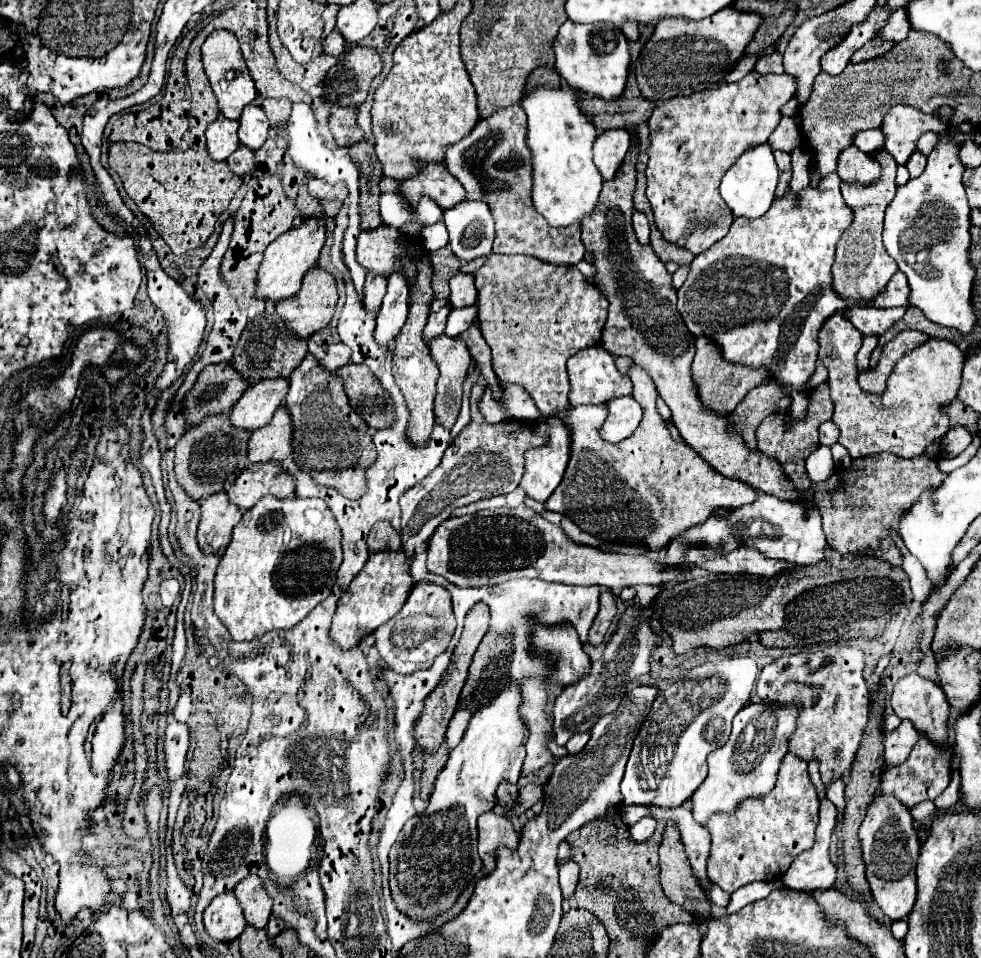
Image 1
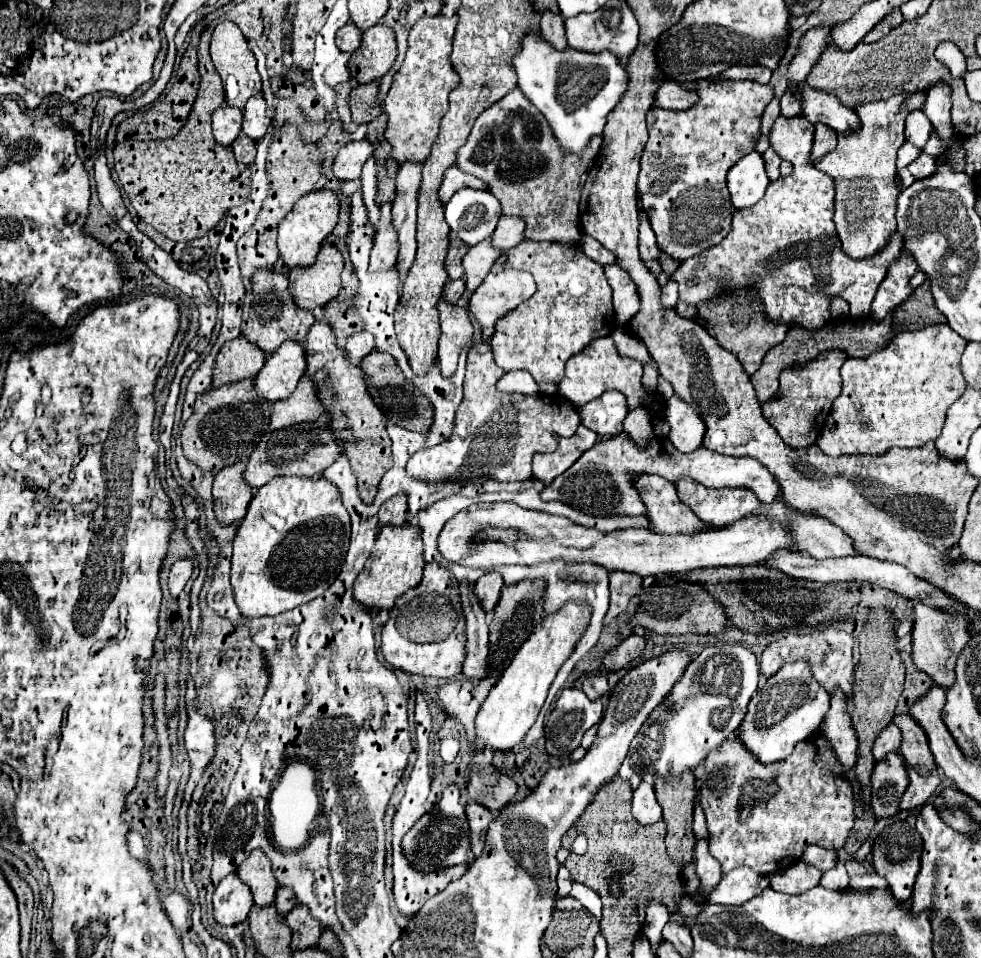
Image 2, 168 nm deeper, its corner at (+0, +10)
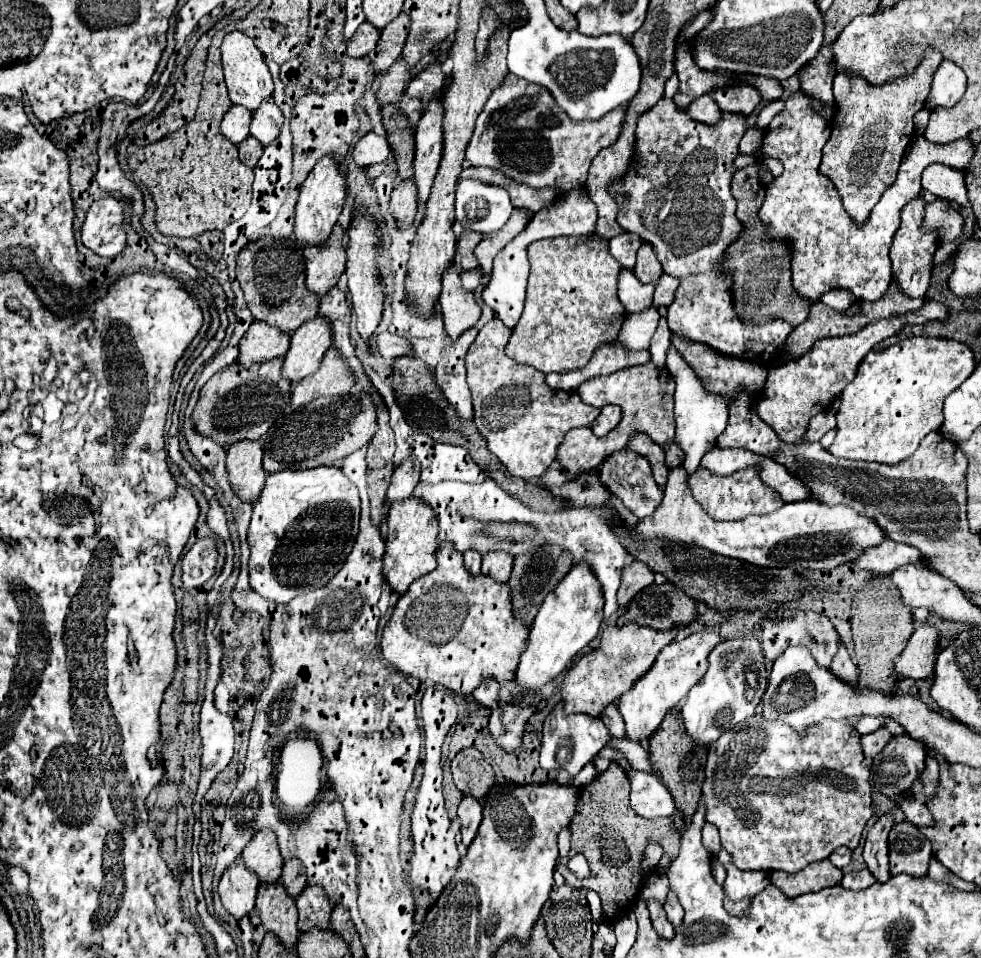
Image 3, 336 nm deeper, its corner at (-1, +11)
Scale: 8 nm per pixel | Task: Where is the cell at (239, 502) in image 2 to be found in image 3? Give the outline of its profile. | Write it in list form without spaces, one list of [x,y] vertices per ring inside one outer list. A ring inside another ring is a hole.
[[[239,440],[227,450],[227,470],[233,490],[243,502],[255,502],[265,486],[263,442]]]

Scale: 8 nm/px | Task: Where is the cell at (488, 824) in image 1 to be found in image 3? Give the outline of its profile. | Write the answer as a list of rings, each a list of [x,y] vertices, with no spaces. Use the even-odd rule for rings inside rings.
[[[465,796],[459,804],[459,820],[461,820],[461,836],[463,836],[463,844],[469,846],[477,834],[477,828],[483,820],[483,808],[481,802],[473,796]]]

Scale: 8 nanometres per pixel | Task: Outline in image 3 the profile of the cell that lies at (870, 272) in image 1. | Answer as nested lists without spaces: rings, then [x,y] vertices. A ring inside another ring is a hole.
[[[927,48],[925,56],[923,56],[921,64],[915,68],[913,76],[901,76],[901,80],[891,80],[881,86],[869,84],[865,78],[859,78],[857,74],[851,74],[851,72],[837,72],[835,84],[833,84],[837,110],[831,118],[831,138],[823,148],[823,160],[821,160],[819,172],[835,184],[835,188],[841,194],[845,210],[851,214],[851,218],[857,224],[863,224],[867,220],[869,212],[879,202],[881,194],[895,182],[905,148],[909,146],[909,142],[913,140],[913,134],[915,134],[913,116],[917,114],[917,110],[921,110],[925,106],[933,74],[941,60],[943,60],[943,56],[941,56],[941,52],[937,52],[937,48]]]

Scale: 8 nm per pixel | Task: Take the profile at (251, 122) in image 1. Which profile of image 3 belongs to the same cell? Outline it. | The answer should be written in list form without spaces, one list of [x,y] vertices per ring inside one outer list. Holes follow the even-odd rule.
[[[265,100],[257,112],[253,112],[251,120],[251,136],[257,138],[263,146],[271,144],[281,134],[283,112],[277,108],[273,100]]]

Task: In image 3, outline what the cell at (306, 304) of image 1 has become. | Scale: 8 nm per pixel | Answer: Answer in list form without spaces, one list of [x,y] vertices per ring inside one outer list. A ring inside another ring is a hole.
[[[335,224],[331,238],[325,244],[311,244],[305,248],[305,270],[307,270],[307,288],[323,296],[331,286],[337,284],[339,276],[345,272],[347,264],[347,242],[345,250],[335,236],[347,236],[341,224]]]

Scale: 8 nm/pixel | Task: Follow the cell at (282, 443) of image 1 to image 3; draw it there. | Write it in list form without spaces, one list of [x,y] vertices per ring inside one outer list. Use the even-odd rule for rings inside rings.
[[[331,346],[321,362],[321,370],[295,384],[291,406],[301,408],[319,396],[347,394],[353,386],[355,380],[353,372],[349,372],[349,364],[345,364],[345,358]]]

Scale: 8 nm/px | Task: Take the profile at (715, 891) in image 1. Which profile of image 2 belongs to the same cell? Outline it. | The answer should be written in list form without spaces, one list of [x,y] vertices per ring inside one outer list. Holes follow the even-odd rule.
[[[748,867],[732,869],[722,875],[722,883],[710,893],[712,903],[724,903],[724,905],[740,905],[748,899],[756,897],[760,891],[764,891],[770,885],[766,875],[754,873]]]

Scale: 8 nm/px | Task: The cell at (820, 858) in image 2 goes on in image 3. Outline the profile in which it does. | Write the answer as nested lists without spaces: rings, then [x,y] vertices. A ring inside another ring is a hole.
[[[841,846],[841,848],[837,848],[831,856],[829,856],[829,860],[837,866],[837,868],[845,868],[849,862],[851,862],[851,850],[849,848],[845,848],[845,846]]]

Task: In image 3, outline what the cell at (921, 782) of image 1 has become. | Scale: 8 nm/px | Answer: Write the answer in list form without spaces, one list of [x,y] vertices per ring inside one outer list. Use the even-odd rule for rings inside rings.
[[[885,814],[875,822],[875,826],[867,834],[863,858],[865,858],[869,872],[875,876],[877,882],[885,882],[891,876],[889,874],[889,858],[887,858],[887,852],[889,852],[887,834],[889,834],[891,826],[893,826],[893,818],[889,814]]]

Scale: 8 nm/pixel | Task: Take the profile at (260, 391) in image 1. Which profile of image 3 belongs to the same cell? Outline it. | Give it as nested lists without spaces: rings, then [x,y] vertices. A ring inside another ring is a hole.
[[[315,316],[313,320],[301,324],[297,332],[293,332],[291,348],[283,358],[283,378],[297,382],[317,372],[325,352],[333,344],[331,332],[333,328],[329,324],[329,318],[323,316]]]

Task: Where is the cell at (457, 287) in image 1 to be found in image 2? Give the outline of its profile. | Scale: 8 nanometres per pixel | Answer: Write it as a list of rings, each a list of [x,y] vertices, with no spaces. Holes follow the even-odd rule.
[[[490,239],[470,247],[470,251],[464,255],[462,259],[462,267],[464,267],[464,283],[466,283],[466,293],[474,293],[478,289],[478,285],[484,281],[484,277],[488,275],[488,271],[492,269],[492,265],[496,263],[496,259],[502,255],[502,251],[494,249],[490,245]]]

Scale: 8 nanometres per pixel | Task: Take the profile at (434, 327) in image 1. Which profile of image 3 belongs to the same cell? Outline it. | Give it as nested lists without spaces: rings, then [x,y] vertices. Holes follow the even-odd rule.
[[[481,268],[465,270],[465,272],[461,274],[461,280],[463,280],[463,286],[465,286],[467,290],[475,290],[475,288],[481,284],[481,280],[483,280],[483,272],[481,272]]]

